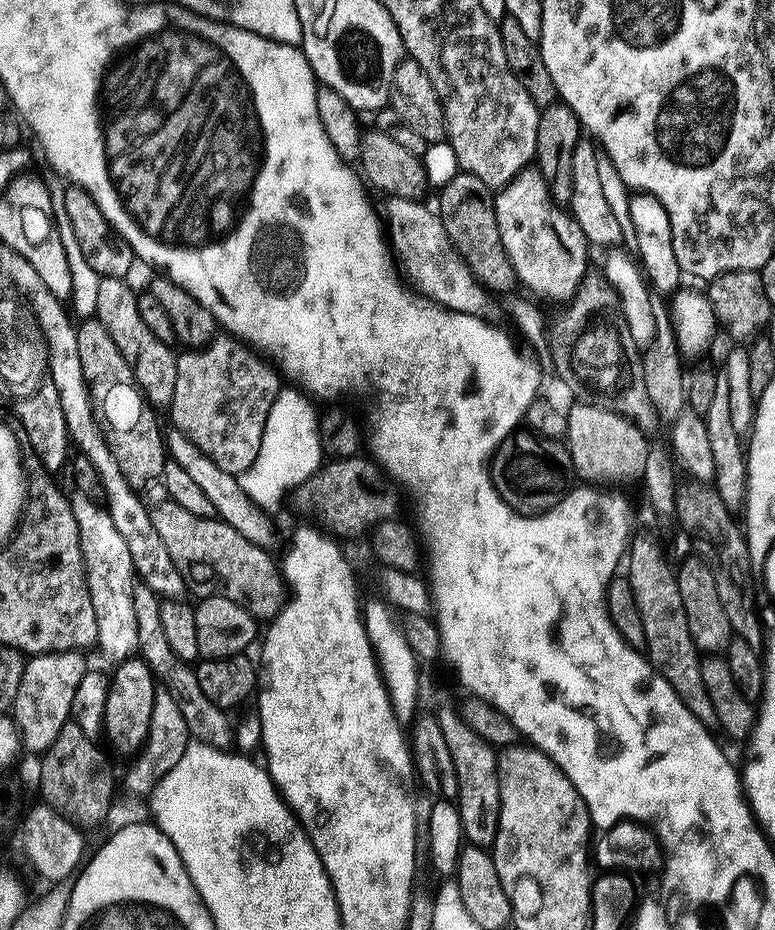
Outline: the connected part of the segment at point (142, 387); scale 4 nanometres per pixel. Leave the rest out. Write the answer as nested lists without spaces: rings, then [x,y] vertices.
[[[105,276],[99,281],[96,290],[95,319],[102,322],[111,347],[122,353],[125,362],[132,368],[137,389],[147,398],[151,405],[171,405],[174,394],[174,382],[178,378],[176,369],[177,353],[169,345],[158,342],[150,329],[142,323],[138,315],[137,293],[132,292],[127,279],[118,276]]]

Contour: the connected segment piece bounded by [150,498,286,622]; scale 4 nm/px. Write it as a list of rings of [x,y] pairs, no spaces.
[[[161,499],[161,504],[152,504],[150,513],[154,522],[154,530],[158,530],[162,542],[166,546],[166,554],[174,562],[174,566],[183,574],[189,585],[204,580],[208,590],[218,590],[219,595],[230,598],[230,602],[238,602],[247,608],[257,621],[268,622],[278,615],[286,599],[286,581],[281,569],[267,556],[265,549],[257,544],[252,544],[242,534],[220,518],[195,516],[190,510],[182,510],[173,500]]]

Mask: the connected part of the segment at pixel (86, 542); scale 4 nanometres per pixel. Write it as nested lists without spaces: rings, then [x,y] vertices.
[[[93,502],[84,510],[94,510],[96,514],[96,522],[78,522],[78,530],[84,555],[84,573],[88,579],[88,593],[98,622],[98,646],[112,662],[119,662],[129,659],[137,651],[138,642],[138,612],[132,602],[130,589],[130,583],[134,578],[130,550],[126,550],[122,534],[114,530],[114,522],[103,503]]]

